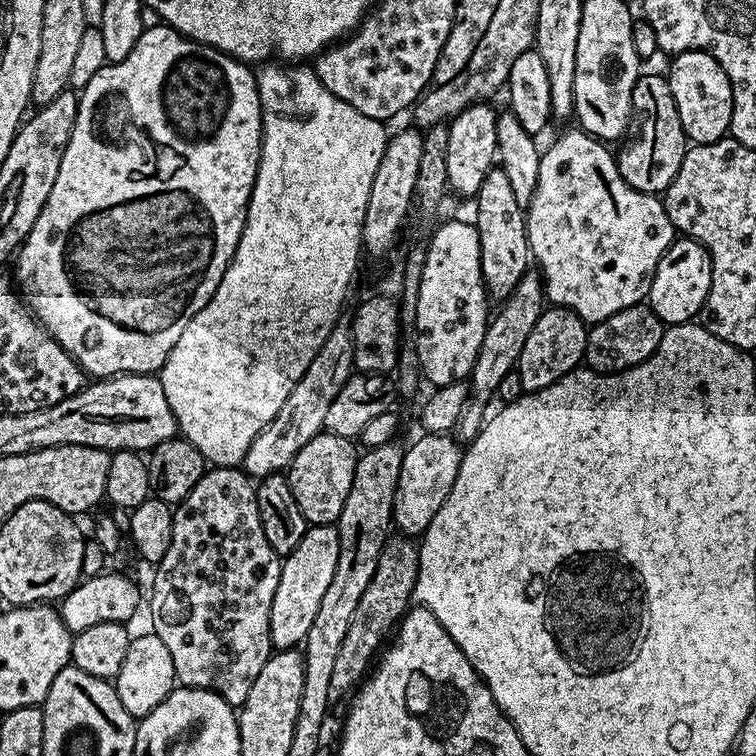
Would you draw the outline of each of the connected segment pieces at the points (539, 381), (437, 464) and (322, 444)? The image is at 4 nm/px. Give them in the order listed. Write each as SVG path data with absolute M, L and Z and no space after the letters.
M555 306L545 307L544 312L530 330L530 338L526 338L526 346L522 346L518 371L525 392L537 392L562 378L568 372L581 367L584 351L588 341L589 325L578 318L568 308Z
M420 434L420 437L404 448L402 474L398 474L398 490L394 494L392 523L409 538L423 537L428 524L442 510L454 478L458 478L462 444L448 434Z
M320 432L298 454L294 454L292 463L286 469L290 490L298 502L298 510L313 524L335 524L346 506L346 497L350 495L350 485L354 483L354 470L358 459L357 445L349 437L333 432Z

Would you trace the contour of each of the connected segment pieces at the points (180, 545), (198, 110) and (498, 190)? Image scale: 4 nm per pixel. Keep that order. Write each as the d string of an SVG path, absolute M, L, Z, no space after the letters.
M209 467L202 478L198 478L198 486L190 490L190 494L175 505L172 513L172 541L170 550L155 565L156 577L152 580L152 628L158 638L162 638L166 650L170 650L170 658L174 662L177 681L190 688L210 688L220 693L224 701L233 706L246 702L246 694L250 694L250 686L254 686L254 678L258 678L262 666L266 666L268 657L274 649L270 638L270 606L274 602L274 590L278 590L281 557L266 542L266 534L262 534L262 518L258 514L258 502L253 481L247 472L239 467L217 468Z
M161 22L152 29L145 29L138 38L134 50L122 62L117 64L105 63L100 68L90 82L87 82L83 91L79 93L76 106L76 121L74 130L70 134L70 142L62 154L62 166L58 166L58 178L54 182L54 190L50 190L50 198L46 198L46 206L42 206L42 214L38 214L38 222L30 230L30 234L25 238L14 256L16 264L15 283L18 285L18 292L26 301L33 316L39 320L49 334L68 351L73 358L84 369L85 373L92 378L103 378L106 376L118 376L122 372L146 372L149 374L159 373L161 366L166 362L170 350L174 350L174 342L178 342L178 337L182 335L182 330L186 330L186 322L210 302L214 290L218 290L218 282L222 282L222 274L226 274L228 263L234 258L234 250L242 238L242 230L246 226L246 214L248 213L248 203L250 194L254 190L254 178L258 174L258 162L260 161L260 99L258 98L258 86L256 85L256 72L249 65L236 60L233 56L227 56L225 52L220 52L217 48L211 48L205 44L199 44L188 36L182 36L169 28L167 24Z
M499 166L487 172L482 186L474 197L476 216L472 218L479 236L479 254L482 262L484 287L489 297L503 302L514 286L528 271L531 259L531 248L528 245L527 215L523 205L514 197L510 178Z

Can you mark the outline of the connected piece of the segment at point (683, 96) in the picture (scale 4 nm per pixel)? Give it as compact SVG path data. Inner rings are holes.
M707 50L680 52L671 57L672 69L666 72L670 94L674 94L674 106L678 106L678 118L682 122L685 137L692 144L709 144L725 139L728 127L733 127L732 83L722 66Z

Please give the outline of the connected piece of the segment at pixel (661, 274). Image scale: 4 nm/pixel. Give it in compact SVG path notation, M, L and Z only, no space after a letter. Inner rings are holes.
M677 238L658 262L646 303L665 326L695 321L703 313L711 281L712 263L708 251L696 240Z

